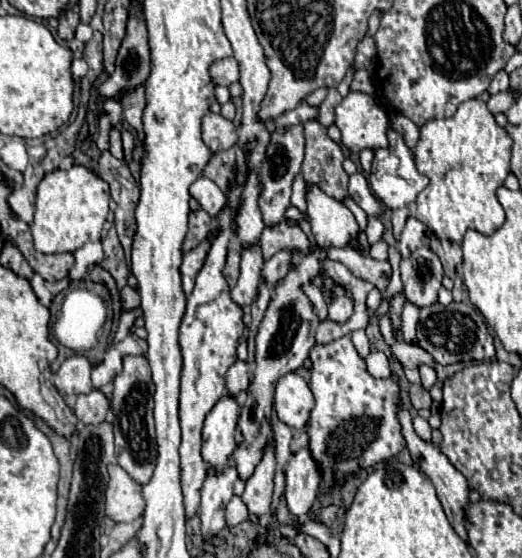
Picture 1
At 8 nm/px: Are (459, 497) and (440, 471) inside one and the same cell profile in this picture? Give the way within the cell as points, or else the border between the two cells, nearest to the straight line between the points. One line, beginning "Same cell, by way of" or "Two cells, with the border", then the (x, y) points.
Same cell, by way of (454, 481)

